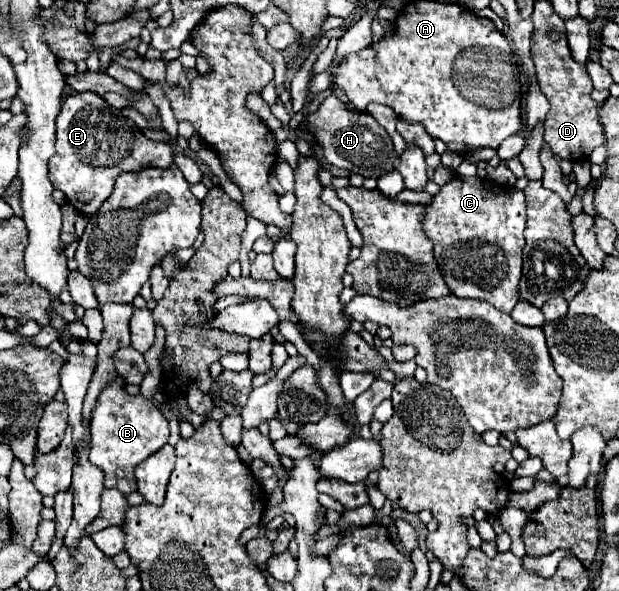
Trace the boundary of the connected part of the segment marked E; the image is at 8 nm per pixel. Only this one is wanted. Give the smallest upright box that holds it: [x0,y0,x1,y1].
[49,92,173,216]

